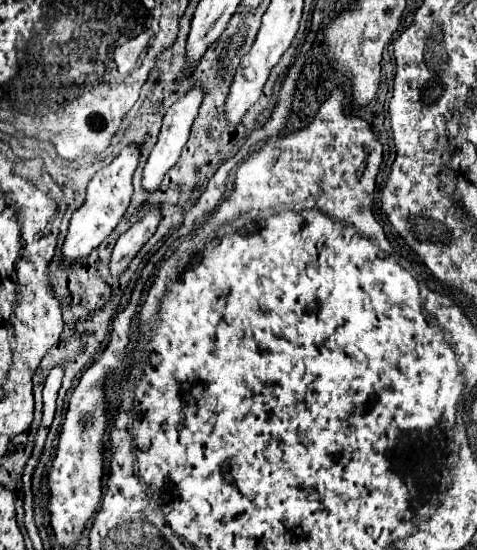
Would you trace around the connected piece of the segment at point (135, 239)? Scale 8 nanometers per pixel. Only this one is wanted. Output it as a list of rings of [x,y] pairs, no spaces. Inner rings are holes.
[[[153,206],[145,218],[141,218],[125,234],[119,236],[119,240],[113,248],[111,262],[109,262],[109,270],[115,280],[121,278],[121,274],[129,268],[131,260],[139,254],[139,250],[145,246],[145,242],[155,234],[157,224],[159,224],[159,208]]]

